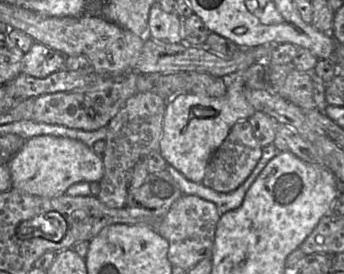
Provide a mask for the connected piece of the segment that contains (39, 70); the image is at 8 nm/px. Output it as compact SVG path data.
M34 42L21 59L21 74L45 78L65 69L66 58L58 51Z

